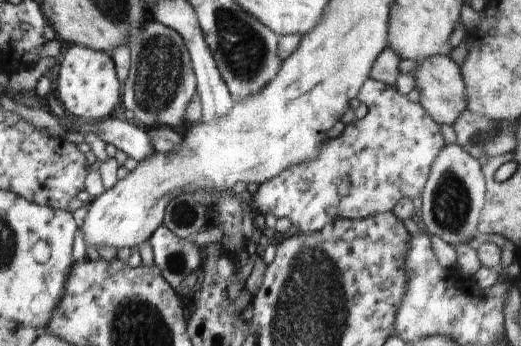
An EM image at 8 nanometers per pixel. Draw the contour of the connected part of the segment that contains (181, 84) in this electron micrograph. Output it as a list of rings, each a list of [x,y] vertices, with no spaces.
[[[149,20],[144,32],[129,44],[130,74],[122,91],[121,102],[134,114],[134,121],[146,130],[155,128],[183,129],[188,102],[197,92],[192,60],[182,36],[176,30]]]

